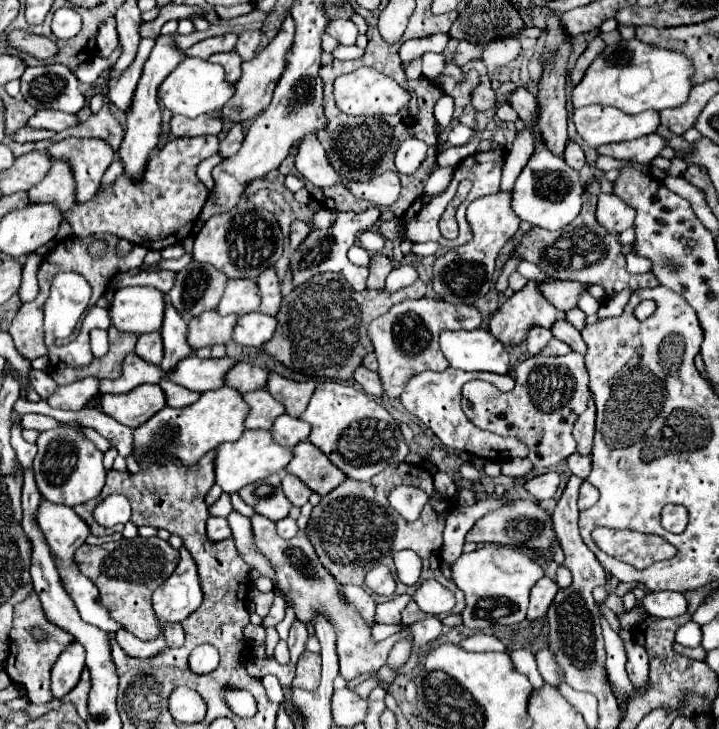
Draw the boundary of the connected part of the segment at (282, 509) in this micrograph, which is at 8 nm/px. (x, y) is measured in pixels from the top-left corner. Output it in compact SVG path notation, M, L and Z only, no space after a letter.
M279 474L269 476L267 480L249 484L247 488L239 490L239 496L245 500L245 504L255 508L257 514L261 514L261 516L265 516L273 522L279 522L279 520L287 518L289 510L293 506L287 500L287 496L283 494Z

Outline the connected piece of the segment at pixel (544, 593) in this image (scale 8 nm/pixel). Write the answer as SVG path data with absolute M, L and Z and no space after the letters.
M543 576L543 578L531 588L531 604L529 604L527 618L529 618L529 620L535 620L535 618L545 616L545 612L547 612L547 608L549 608L549 604L553 602L553 598L555 598L557 592L559 592L559 586L557 586L551 578Z

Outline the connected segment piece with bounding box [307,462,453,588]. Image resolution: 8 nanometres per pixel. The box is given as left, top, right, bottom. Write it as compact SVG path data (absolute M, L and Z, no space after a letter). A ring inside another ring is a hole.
M399 462L389 464L383 472L379 472L367 482L347 480L339 488L335 488L335 492L323 496L319 506L315 506L311 512L307 536L317 550L321 564L331 570L331 574L339 578L341 584L357 584L365 588L365 574L373 566L385 564L393 570L393 554L401 548L409 548L423 558L421 580L435 578L447 586L447 580L441 574L441 546L445 520L451 508L451 500L437 494L429 470L415 464ZM401 484L417 486L429 494L429 502L425 504L421 516L415 522L405 522L405 518L397 510L393 510L387 500L389 488Z

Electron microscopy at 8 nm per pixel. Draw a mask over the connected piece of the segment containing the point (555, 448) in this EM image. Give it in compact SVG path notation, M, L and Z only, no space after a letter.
M569 352L565 356L529 356L525 358L517 368L515 368L515 388L511 392L499 392L491 384L481 382L481 380L471 380L463 386L463 412L467 418L481 430L499 434L499 436L513 436L521 440L527 448L529 454L527 458L533 462L535 468L549 468L555 466L563 460L567 460L575 452L575 440L571 436L571 428L575 418L587 408L587 398L589 398L589 376L585 368L585 360L581 354Z

